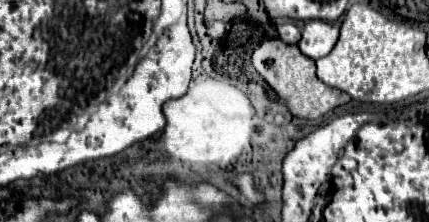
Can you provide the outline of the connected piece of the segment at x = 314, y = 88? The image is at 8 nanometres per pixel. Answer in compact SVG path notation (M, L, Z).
M267 39L253 51L253 67L277 91L289 111L301 119L317 119L351 99L347 93L319 81L315 75L315 61L305 57L297 45L287 45L279 39Z

